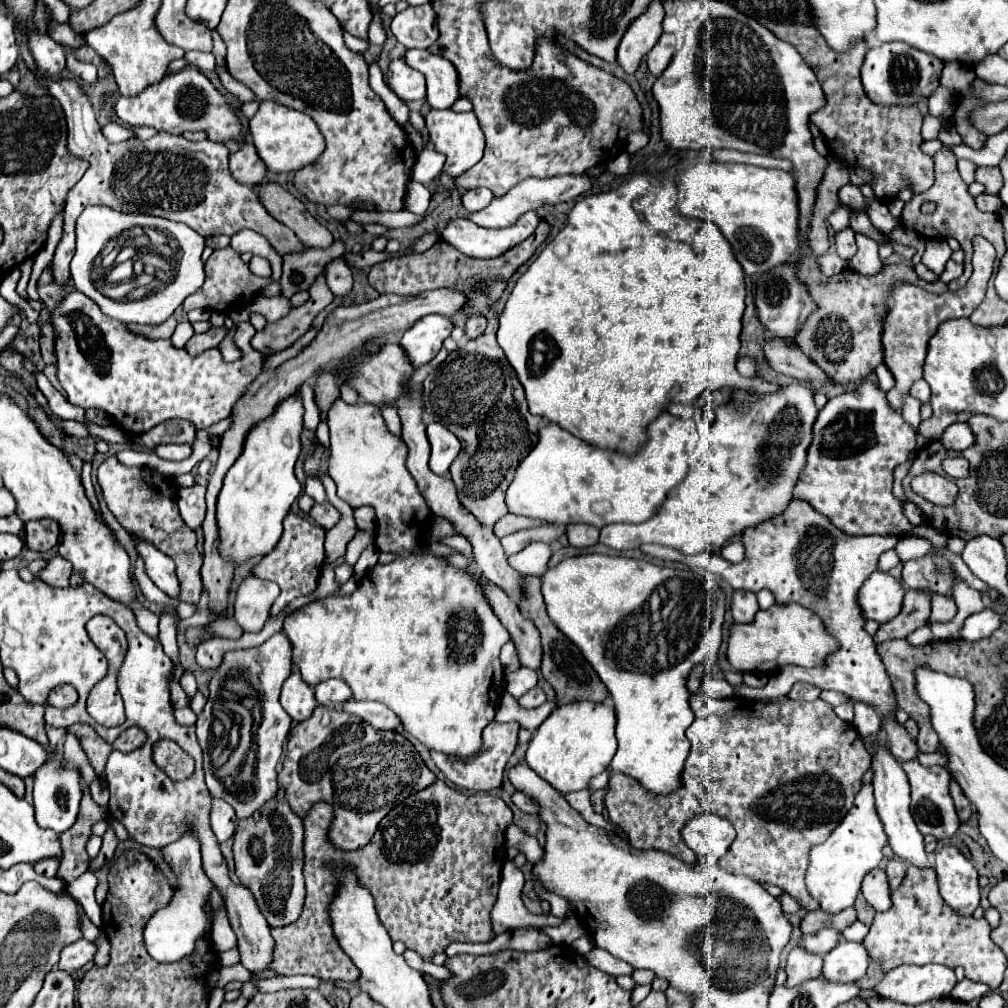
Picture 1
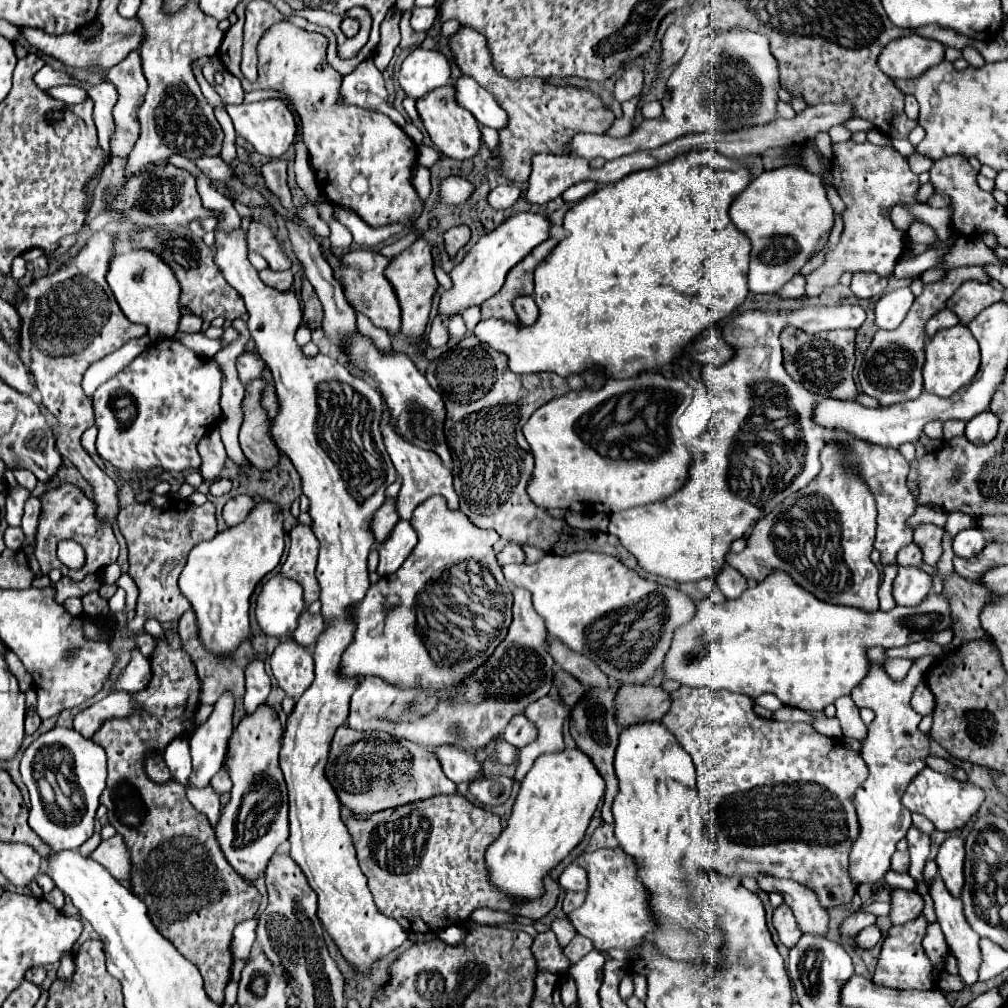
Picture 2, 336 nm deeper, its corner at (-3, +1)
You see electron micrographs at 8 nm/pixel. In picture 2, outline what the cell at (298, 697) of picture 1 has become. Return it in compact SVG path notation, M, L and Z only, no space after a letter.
M294 639L280 641L270 657L270 667L278 685L286 695L298 699L302 691L314 681L314 659L310 649L294 643Z

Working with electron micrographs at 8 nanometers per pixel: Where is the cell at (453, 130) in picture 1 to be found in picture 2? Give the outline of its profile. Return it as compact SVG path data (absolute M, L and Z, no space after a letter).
M446 85L442 89L434 89L432 93L418 99L418 113L424 123L424 129L428 131L434 147L440 153L444 153L446 157L452 157L452 159L460 159L460 161L470 159L478 153L480 139L482 139L480 129L478 129L478 121L474 119L474 115L470 111L466 111L462 105L458 105L458 101L454 99L452 85Z

